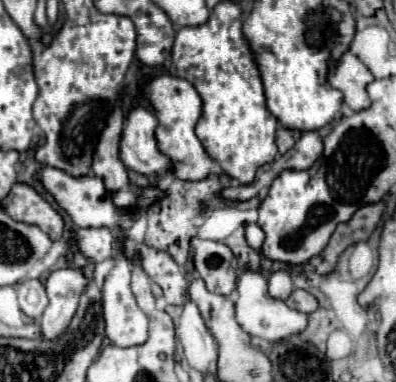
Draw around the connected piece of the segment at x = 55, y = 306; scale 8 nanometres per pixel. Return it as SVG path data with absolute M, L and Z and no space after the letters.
M83 266L61 268L47 278L45 288L47 288L49 306L41 316L41 330L43 330L41 338L55 340L57 336L61 336L61 332L65 332L73 314L77 312L79 298L87 290L87 284L89 278Z

